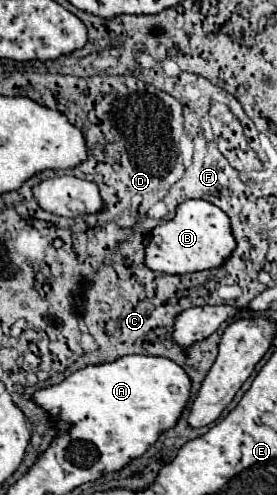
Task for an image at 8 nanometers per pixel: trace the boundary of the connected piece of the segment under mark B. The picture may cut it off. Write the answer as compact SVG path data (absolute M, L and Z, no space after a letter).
M184 200L172 220L150 232L150 240L144 246L144 264L166 274L188 274L220 266L234 248L236 240L230 232L230 220L218 206L206 200Z

